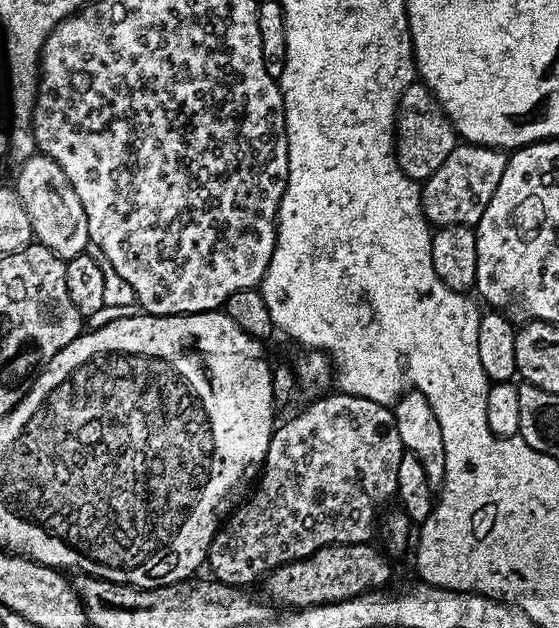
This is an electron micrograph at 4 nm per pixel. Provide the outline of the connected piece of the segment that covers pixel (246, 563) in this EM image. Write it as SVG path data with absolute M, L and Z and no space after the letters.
M342 392L324 393L316 397L315 402L311 402L300 414L292 416L288 422L280 421L276 425L275 431L271 433L269 448L265 460L261 463L263 475L259 478L259 487L251 494L251 499L244 504L240 510L235 510L231 514L231 519L227 523L220 525L216 529L213 540L207 549L206 565L211 565L210 577L216 582L224 582L230 586L240 588L250 587L250 582L263 580L267 575L281 565L289 564L291 561L307 558L317 552L318 549L325 548L326 545L347 545L358 542L370 543L375 534L375 517L379 514L379 509L395 498L397 488L397 468L401 465L401 456L405 453L401 444L401 436L397 436L397 424L391 406L382 406L373 400L365 400L356 394L345 394Z

